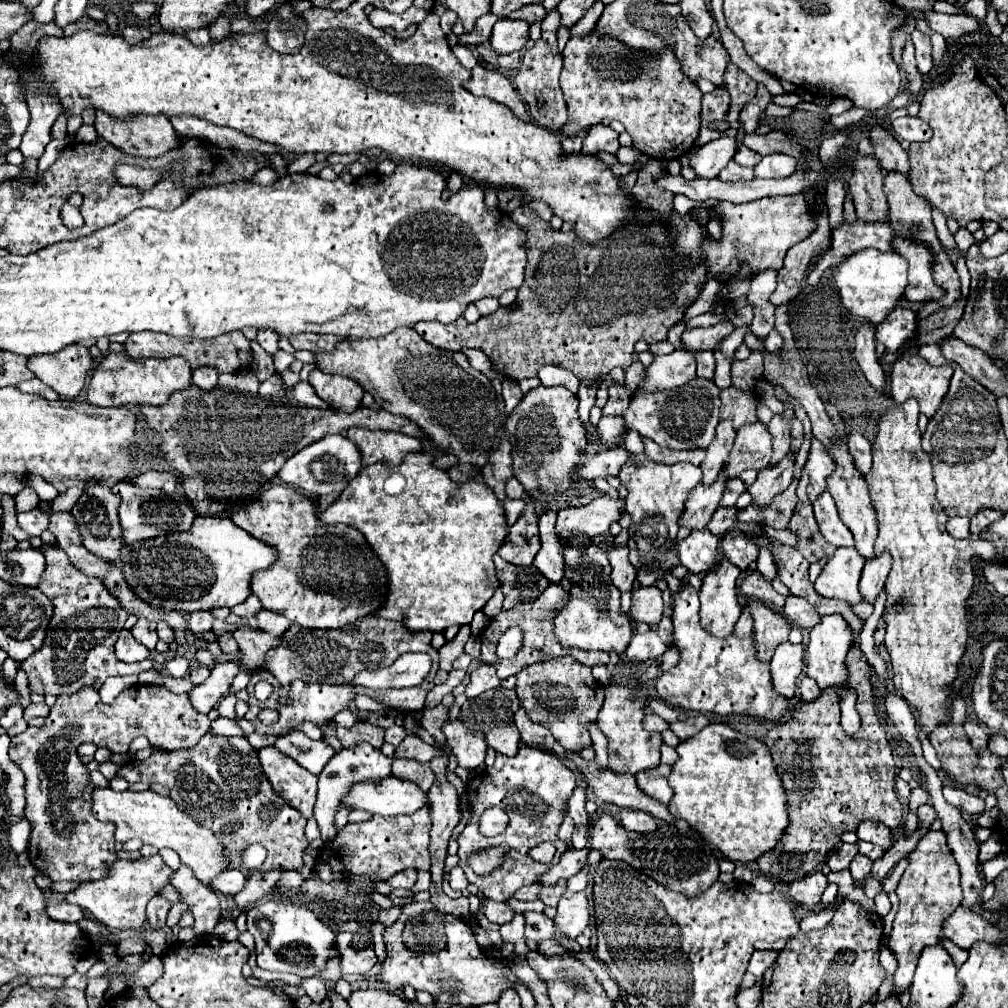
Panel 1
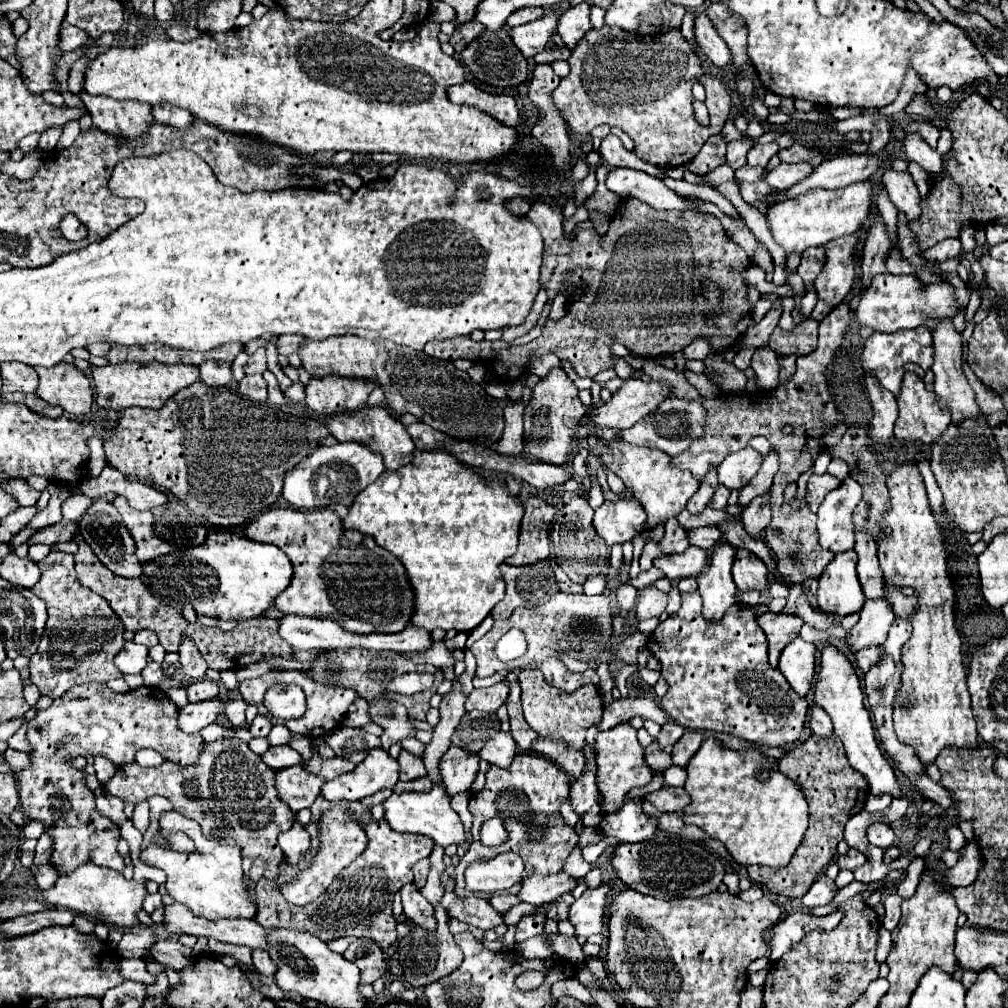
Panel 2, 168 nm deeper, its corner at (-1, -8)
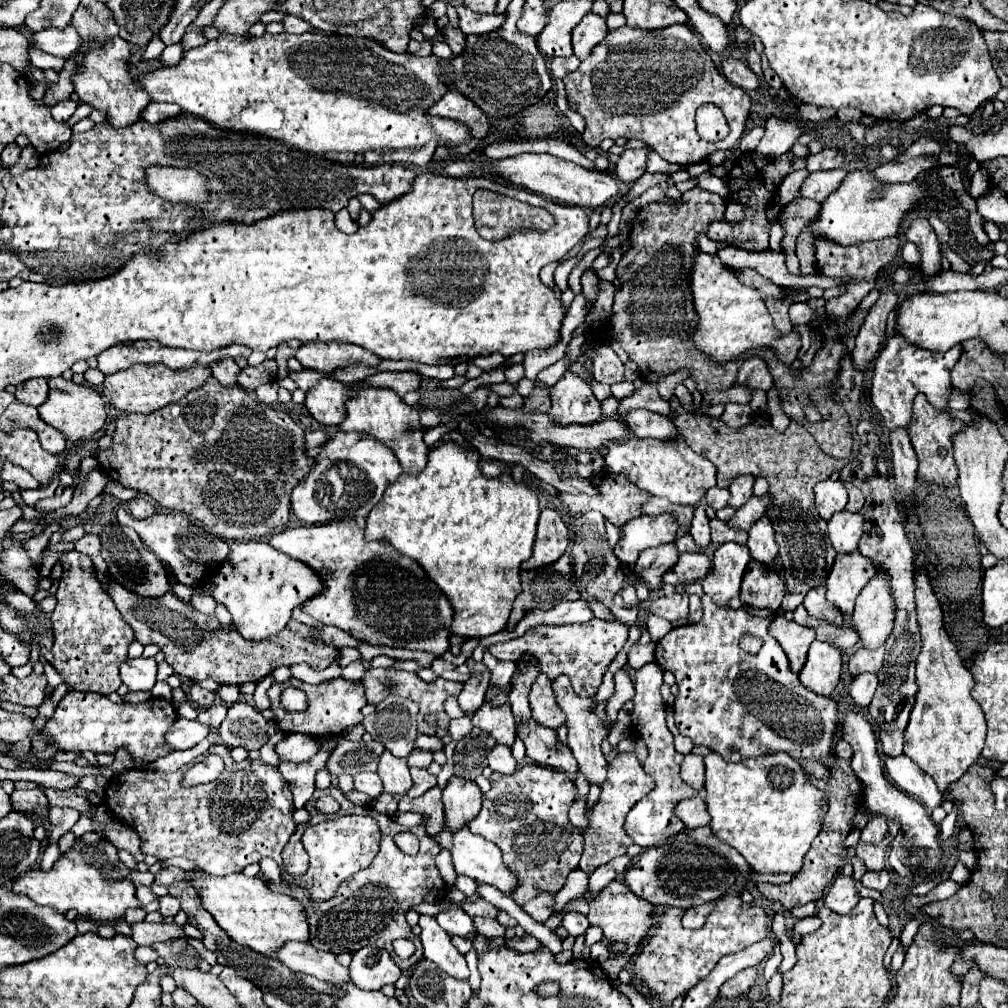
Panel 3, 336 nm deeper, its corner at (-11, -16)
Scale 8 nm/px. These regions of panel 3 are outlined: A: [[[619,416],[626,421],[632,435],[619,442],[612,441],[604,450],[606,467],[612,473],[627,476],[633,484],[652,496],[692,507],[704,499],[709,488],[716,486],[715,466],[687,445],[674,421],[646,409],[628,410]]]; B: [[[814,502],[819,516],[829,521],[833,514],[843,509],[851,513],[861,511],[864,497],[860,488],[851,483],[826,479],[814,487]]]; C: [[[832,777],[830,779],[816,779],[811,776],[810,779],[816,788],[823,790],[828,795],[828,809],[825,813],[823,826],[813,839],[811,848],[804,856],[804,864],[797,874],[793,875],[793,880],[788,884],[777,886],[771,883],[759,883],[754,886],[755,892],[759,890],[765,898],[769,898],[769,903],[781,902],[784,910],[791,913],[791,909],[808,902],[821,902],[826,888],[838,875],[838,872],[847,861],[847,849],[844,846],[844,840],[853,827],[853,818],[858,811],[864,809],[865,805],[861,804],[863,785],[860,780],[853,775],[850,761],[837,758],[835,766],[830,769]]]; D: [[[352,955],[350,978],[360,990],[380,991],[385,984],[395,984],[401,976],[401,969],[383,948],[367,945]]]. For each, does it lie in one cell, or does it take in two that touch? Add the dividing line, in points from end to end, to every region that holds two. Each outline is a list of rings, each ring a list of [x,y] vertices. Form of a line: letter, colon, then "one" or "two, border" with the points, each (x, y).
A: two, border (632, 435), (640, 438), (665, 440), (676, 437), (680, 438)
B: two, border (843, 481), (842, 484), (847, 493), (847, 501), (844, 508)
C: one
D: one

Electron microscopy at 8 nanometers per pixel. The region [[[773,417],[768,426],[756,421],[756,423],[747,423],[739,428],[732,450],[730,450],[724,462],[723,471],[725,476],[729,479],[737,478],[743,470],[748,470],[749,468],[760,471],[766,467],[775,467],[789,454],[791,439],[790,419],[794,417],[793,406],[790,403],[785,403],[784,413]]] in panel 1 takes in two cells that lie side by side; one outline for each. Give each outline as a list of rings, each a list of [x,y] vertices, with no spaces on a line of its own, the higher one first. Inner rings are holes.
[[[785,403],[784,413],[773,416],[767,426],[769,435],[772,435],[772,456],[768,468],[777,466],[789,454],[790,450],[790,419],[794,417],[793,406]]]
[[[760,421],[747,423],[739,428],[732,450],[728,454],[723,471],[725,476],[737,478],[743,470],[760,471],[769,464],[772,456],[772,435]]]

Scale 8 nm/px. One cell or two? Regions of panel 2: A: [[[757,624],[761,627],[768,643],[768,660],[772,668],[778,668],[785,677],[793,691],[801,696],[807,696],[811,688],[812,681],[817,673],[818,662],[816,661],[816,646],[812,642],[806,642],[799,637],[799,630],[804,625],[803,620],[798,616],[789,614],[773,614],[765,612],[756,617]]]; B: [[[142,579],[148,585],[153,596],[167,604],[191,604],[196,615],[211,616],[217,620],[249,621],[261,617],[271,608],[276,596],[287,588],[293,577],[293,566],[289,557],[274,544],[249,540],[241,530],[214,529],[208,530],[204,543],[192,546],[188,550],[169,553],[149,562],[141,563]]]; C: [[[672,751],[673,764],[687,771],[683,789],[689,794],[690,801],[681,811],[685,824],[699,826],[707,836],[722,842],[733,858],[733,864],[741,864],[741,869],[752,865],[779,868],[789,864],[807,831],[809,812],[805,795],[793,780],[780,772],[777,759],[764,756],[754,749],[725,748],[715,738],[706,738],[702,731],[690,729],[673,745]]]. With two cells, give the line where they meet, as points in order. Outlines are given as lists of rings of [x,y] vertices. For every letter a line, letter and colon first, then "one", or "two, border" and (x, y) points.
A: two, border (798, 637), (795, 637), (780, 652), (777, 662), (778, 667)
B: one
C: two, border (705, 737), (688, 760), (685, 768)

